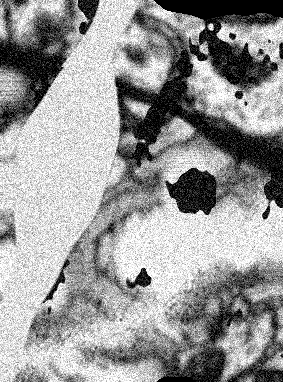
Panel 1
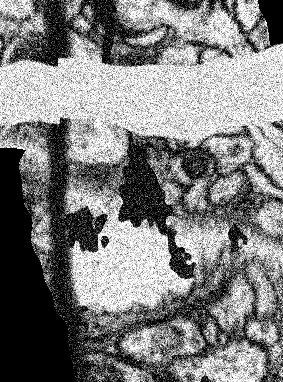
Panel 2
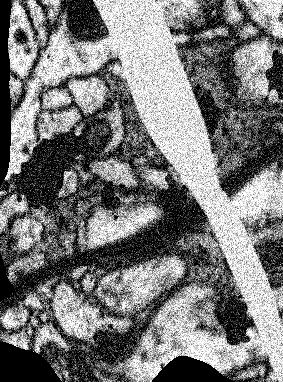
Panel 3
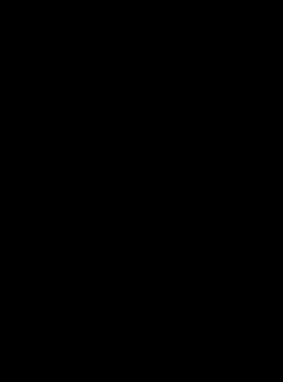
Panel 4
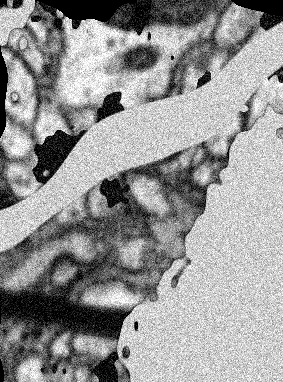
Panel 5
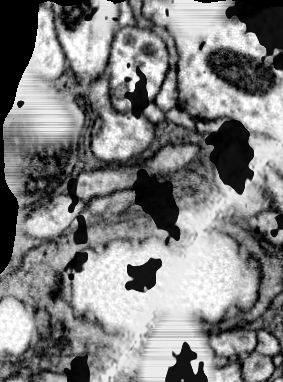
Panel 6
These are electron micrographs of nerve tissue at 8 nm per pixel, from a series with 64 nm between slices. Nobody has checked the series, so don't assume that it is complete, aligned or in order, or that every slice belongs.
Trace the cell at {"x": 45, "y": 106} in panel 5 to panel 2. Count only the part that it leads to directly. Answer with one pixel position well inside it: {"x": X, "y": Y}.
{"x": 180, "y": 59}

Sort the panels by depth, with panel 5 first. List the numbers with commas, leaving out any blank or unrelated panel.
5, 1, 6, 3, 2

